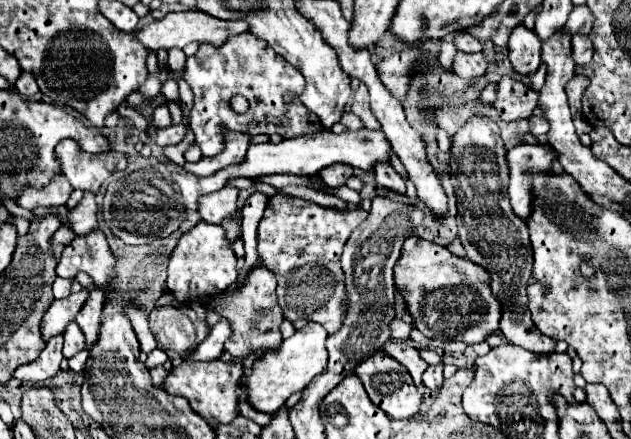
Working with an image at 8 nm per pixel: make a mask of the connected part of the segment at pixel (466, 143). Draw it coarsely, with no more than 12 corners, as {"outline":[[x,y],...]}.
{"outline":[[471,116],[449,168],[459,240],[491,274],[503,336],[539,355],[533,252],[509,204],[499,126]]}

